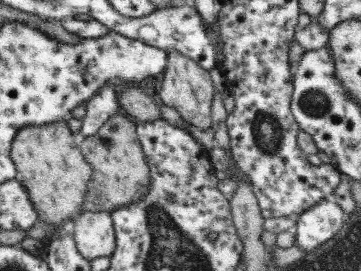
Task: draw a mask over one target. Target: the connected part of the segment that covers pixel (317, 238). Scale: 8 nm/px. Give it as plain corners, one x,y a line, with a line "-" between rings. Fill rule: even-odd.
325,197
299,213
297,217
297,231
295,231
295,245
305,249
307,253
319,247
321,243
329,241
343,225
345,225
345,211
337,205
331,197

